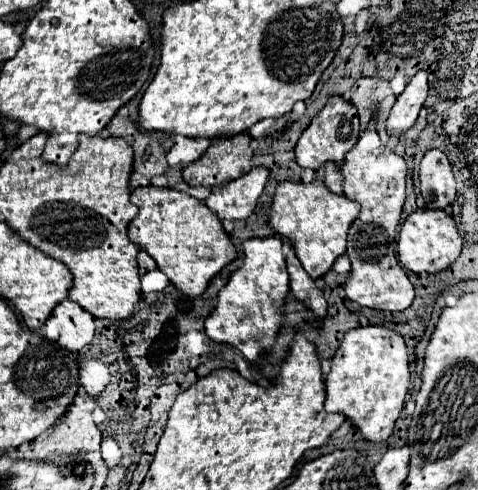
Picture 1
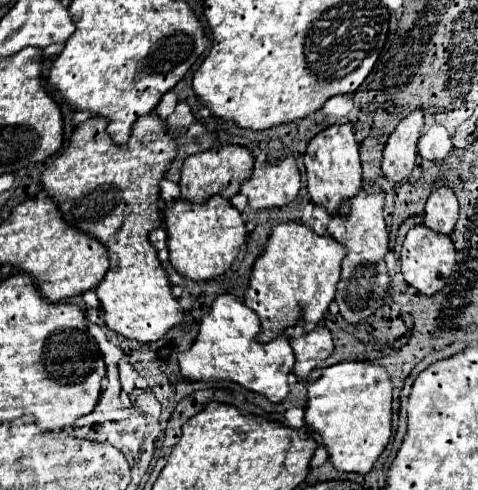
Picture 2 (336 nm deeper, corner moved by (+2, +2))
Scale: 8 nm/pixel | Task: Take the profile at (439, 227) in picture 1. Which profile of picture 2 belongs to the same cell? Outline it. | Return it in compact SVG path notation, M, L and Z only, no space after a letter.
M420 224L420 226L414 226L404 240L400 264L402 264L402 276L404 276L406 284L416 288L424 296L432 296L446 286L446 282L452 274L452 268L456 264L456 250L454 250L450 236L436 234L428 226Z

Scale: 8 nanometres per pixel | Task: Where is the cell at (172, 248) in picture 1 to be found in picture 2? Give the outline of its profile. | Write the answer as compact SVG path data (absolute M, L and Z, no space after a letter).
M212 196L204 204L188 204L186 200L176 200L176 204L168 204L164 212L164 224L168 230L168 250L170 250L170 264L186 278L198 282L198 280L212 280L222 276L230 266L234 264L240 248L246 244L248 232L246 232L246 222L242 214L230 204L230 200L222 196Z

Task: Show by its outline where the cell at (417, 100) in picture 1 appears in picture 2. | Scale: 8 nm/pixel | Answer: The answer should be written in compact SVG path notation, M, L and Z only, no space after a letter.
M414 110L408 118L404 118L398 128L388 138L388 144L384 146L384 160L382 160L382 174L394 182L402 184L408 182L410 174L416 166L416 144L422 136L422 110Z

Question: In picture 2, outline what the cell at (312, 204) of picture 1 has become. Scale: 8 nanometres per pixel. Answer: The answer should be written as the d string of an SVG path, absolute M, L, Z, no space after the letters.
M302 222L278 224L272 228L266 250L254 264L250 288L244 298L244 304L260 318L260 342L266 344L274 340L274 336L282 336L282 332L296 326L300 318L306 332L322 322L330 302L334 300L344 254L346 248L340 242L336 242L332 236L314 234Z

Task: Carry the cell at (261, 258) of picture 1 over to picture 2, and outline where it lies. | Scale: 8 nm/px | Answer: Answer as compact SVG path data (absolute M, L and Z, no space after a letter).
M222 294L212 304L210 312L200 322L200 332L190 350L178 354L180 376L188 382L228 380L244 386L250 392L266 396L270 402L280 404L288 394L288 374L294 366L294 354L288 336L278 336L268 344L258 342L260 322L258 316L230 294Z

